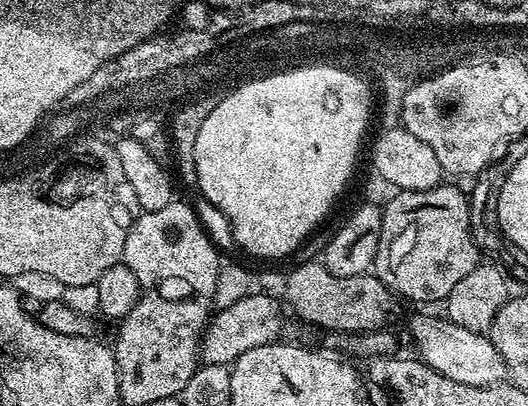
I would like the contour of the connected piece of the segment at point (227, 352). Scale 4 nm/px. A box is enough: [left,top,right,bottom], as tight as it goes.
[201,291,283,364]

